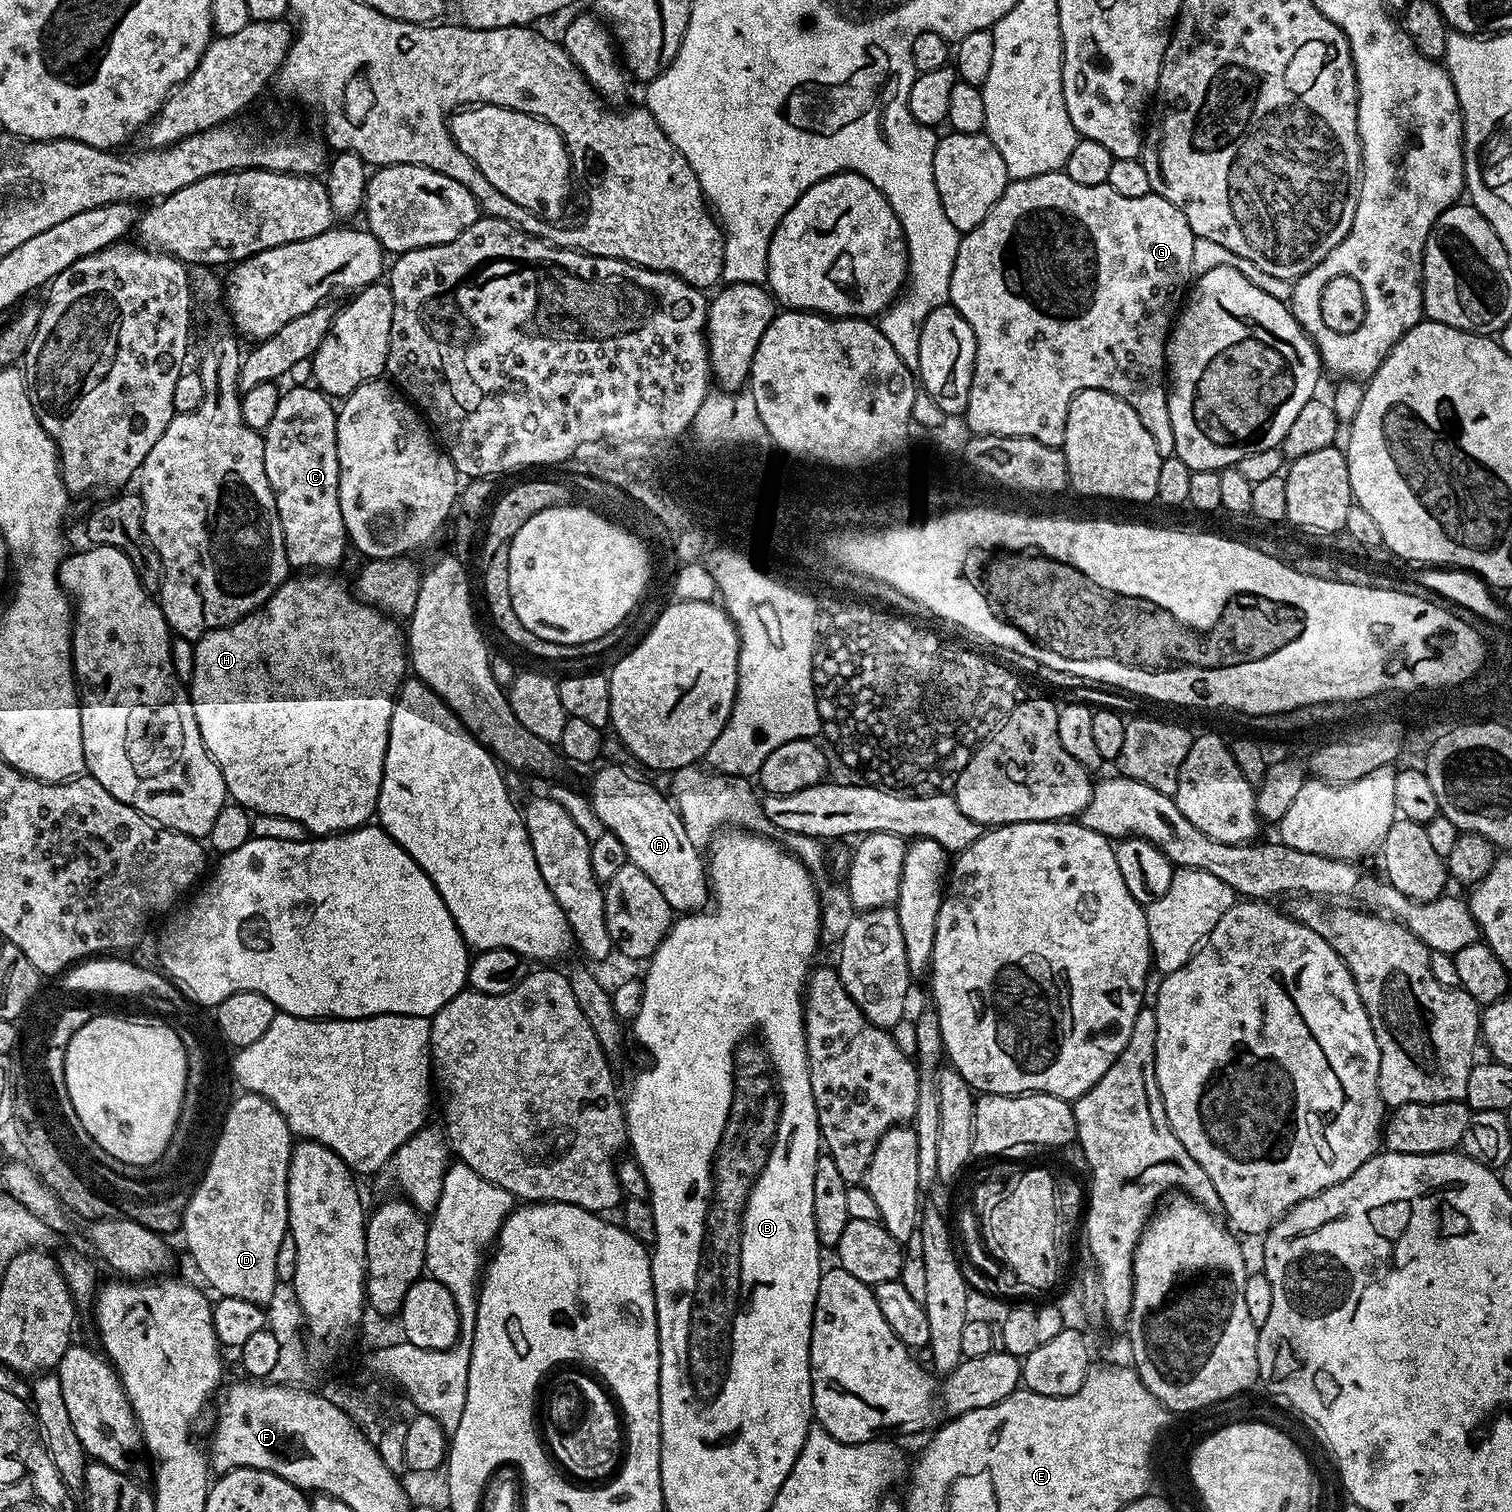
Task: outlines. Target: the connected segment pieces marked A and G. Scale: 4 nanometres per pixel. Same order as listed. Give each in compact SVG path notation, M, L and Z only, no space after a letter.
M606 766L595 774L590 784L590 800L591 811L626 848L629 863L638 866L662 890L662 898L666 898L673 913L691 914L709 907L710 881L705 857L690 842L683 815L667 795L664 797L656 787L629 776L618 766Z
M1063 170L1038 174L1025 180L1012 180L990 214L982 218L980 225L961 235L958 254L954 258L954 270L950 274L948 299L952 307L962 314L962 318L970 322L970 330L974 330L976 339L974 378L970 382L968 405L962 414L963 419L968 419L969 433L977 436L1025 436L1051 448L1063 449L1070 402L1077 392L1093 388L1106 390L1128 403L1134 414L1142 418L1142 426L1150 430L1150 438L1154 438L1154 446L1158 446L1160 457L1173 455L1176 447L1166 391L1166 345L1174 317L1194 276L1190 258L1194 255L1196 240L1197 236L1190 230L1190 222L1186 222L1184 211L1157 194L1125 198L1108 183L1082 186L1082 182L1074 182L1074 178L1070 178Z

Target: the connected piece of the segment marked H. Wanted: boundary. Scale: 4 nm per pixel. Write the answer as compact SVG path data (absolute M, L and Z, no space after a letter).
M296 574L284 581L276 593L261 608L246 614L226 628L216 628L195 641L194 674L190 681L190 695L202 742L212 755L228 787L229 797L243 808L256 814L274 814L302 822L313 837L331 836L337 832L350 832L362 828L368 819L376 816L376 803L380 797L380 783L384 777L384 759L390 734L390 718L396 705L400 685L406 679L410 657L406 651L406 636L395 619L385 616L371 604L365 604L351 591L340 596L340 588L332 584L328 574Z

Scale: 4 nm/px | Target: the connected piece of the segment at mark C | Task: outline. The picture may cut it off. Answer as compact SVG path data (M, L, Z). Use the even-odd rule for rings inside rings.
M309 386L309 388L292 388L285 391L278 402L278 410L274 410L274 418L270 418L270 426L263 430L264 437L264 461L266 462L266 478L270 490L274 494L276 503L276 517L280 519L282 534L284 535L284 557L288 560L289 569L292 570L332 570L344 560L344 551L349 551L350 541L348 531L342 518L342 506L340 505L340 463L338 462L338 442L336 441L336 414L337 409L332 408L333 401L325 396L319 388Z

